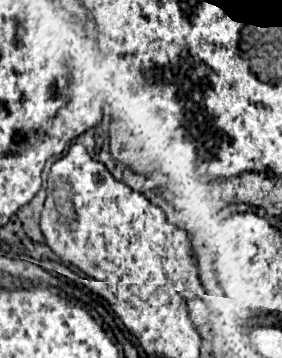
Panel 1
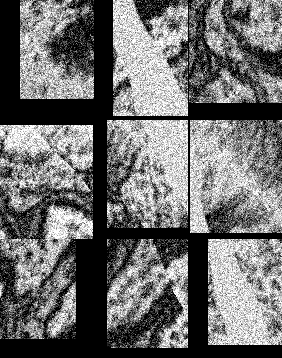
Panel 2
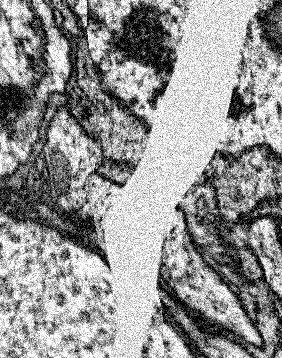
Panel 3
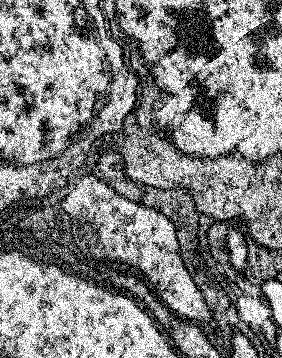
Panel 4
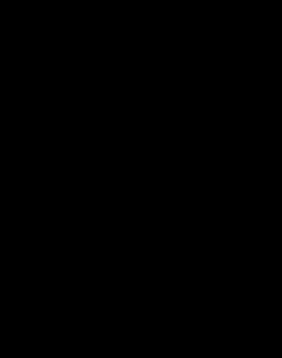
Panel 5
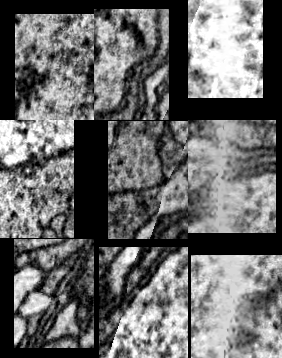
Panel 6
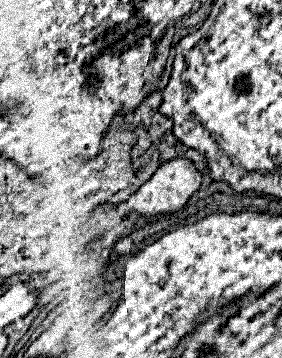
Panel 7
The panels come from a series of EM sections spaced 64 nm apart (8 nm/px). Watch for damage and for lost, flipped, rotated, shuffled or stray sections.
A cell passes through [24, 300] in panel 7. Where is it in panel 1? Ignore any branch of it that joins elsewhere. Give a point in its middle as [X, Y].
[278, 346]

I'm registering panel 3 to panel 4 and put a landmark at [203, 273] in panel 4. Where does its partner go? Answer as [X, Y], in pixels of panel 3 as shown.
[228, 272]

